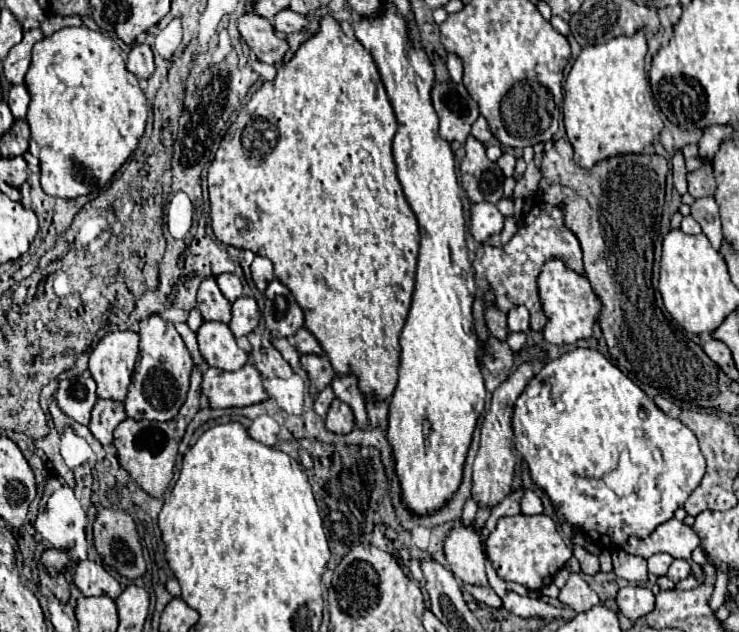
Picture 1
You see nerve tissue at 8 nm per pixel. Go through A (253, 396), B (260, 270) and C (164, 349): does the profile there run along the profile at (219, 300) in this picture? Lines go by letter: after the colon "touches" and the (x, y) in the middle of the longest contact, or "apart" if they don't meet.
A: apart
B: apart
C: apart

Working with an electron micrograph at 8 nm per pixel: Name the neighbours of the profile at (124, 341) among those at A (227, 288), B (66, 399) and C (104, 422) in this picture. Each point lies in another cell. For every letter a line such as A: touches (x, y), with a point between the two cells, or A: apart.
A: apart
B: touches (95, 383)
C: touches (111, 399)

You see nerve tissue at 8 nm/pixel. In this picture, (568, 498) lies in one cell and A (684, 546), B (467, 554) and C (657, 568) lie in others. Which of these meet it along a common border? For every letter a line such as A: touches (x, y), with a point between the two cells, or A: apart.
A: touches (647, 535)
B: apart
C: apart

